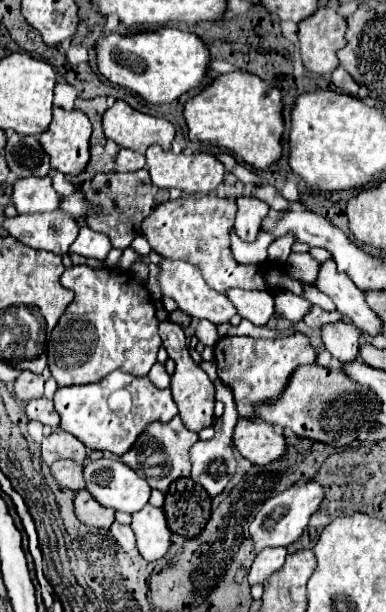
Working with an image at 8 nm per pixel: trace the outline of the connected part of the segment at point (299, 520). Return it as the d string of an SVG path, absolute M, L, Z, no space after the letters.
M308 480L304 484L294 484L288 490L280 492L278 496L270 498L260 508L254 522L250 524L250 536L254 540L254 550L260 552L266 546L288 546L288 544L296 542L302 536L304 528L308 526L310 516L320 510L322 500L324 500L324 486L314 480Z

